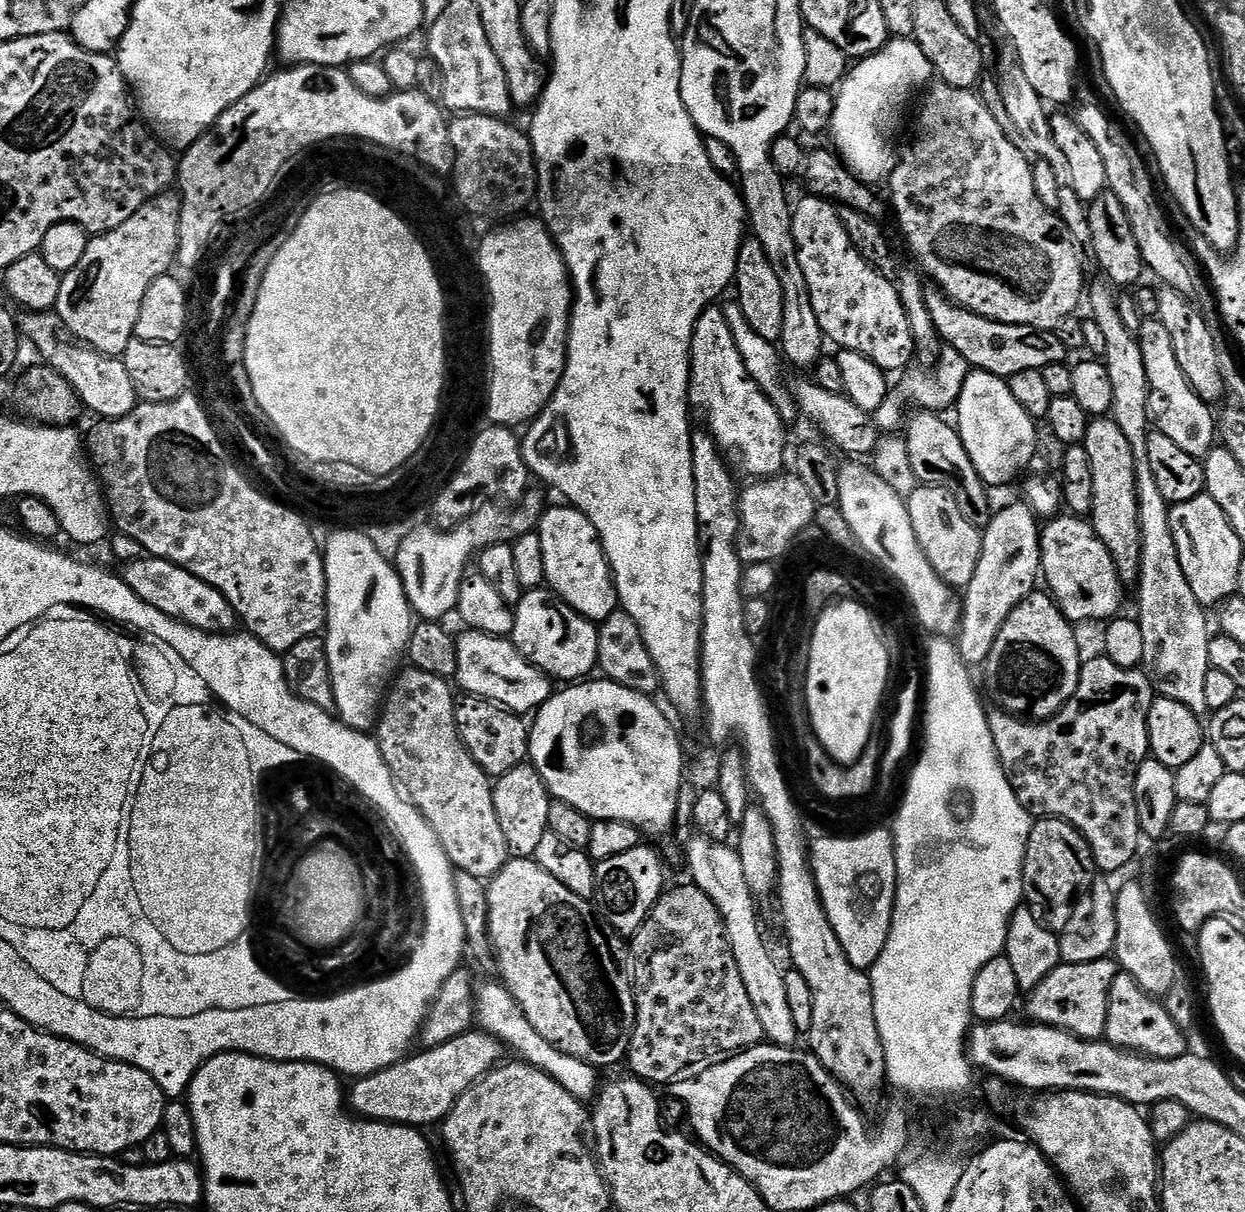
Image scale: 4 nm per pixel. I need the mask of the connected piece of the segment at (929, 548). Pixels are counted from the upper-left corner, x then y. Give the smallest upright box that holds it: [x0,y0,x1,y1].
[906,484,982,590]

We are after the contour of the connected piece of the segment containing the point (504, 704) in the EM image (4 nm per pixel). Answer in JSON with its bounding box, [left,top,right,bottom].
[454,630,554,714]

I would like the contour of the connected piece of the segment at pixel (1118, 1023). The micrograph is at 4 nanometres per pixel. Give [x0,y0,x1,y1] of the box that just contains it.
[1103,971,1189,1060]

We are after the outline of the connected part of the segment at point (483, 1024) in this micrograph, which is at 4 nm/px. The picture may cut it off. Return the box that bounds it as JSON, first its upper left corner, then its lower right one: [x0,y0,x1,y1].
[474,982,601,1102]

